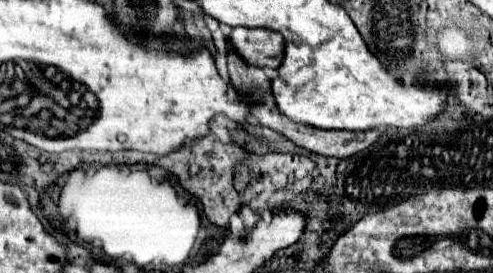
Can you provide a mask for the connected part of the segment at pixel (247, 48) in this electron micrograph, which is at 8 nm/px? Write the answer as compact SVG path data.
M233 28L231 44L245 62L259 68L279 68L285 56L285 40L267 28Z

